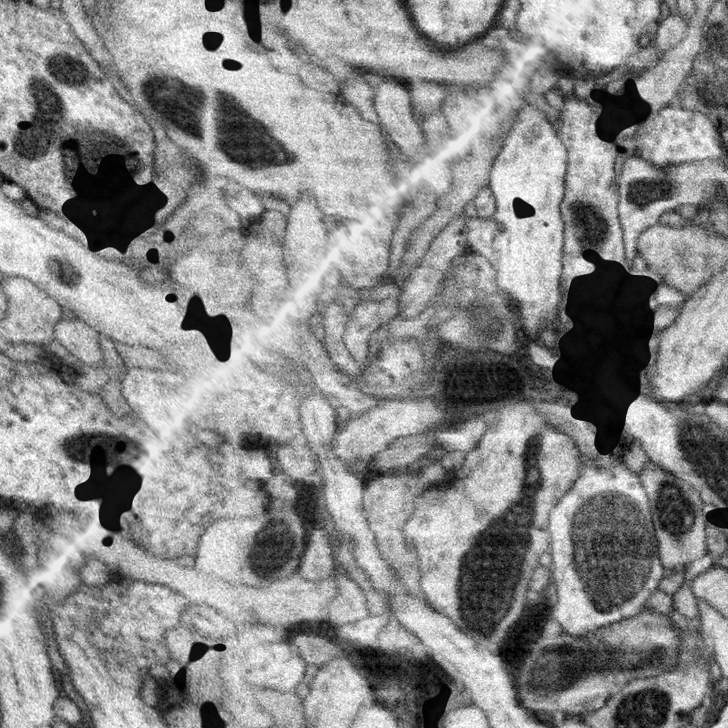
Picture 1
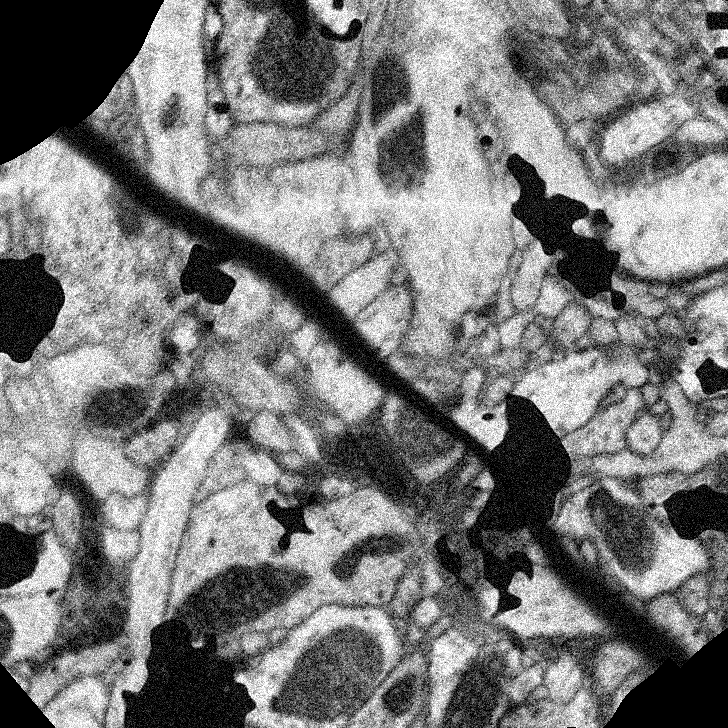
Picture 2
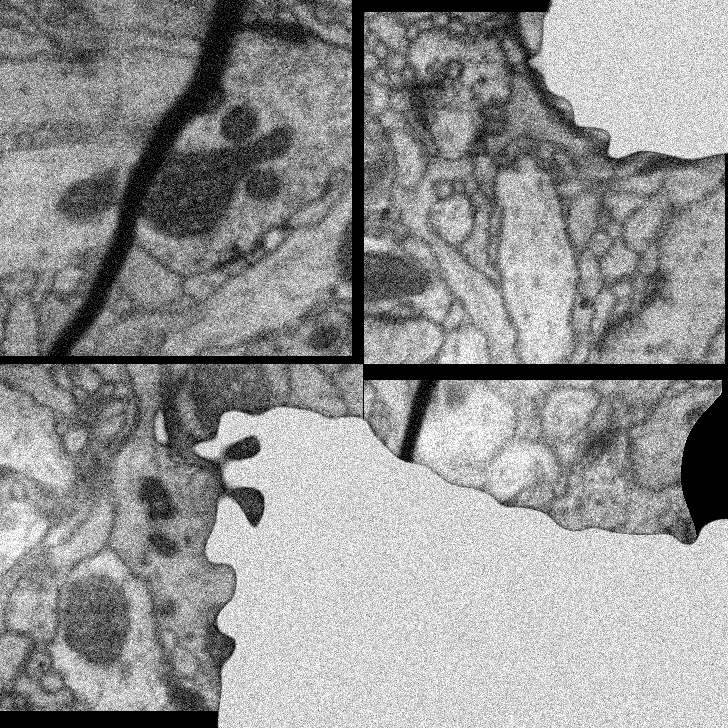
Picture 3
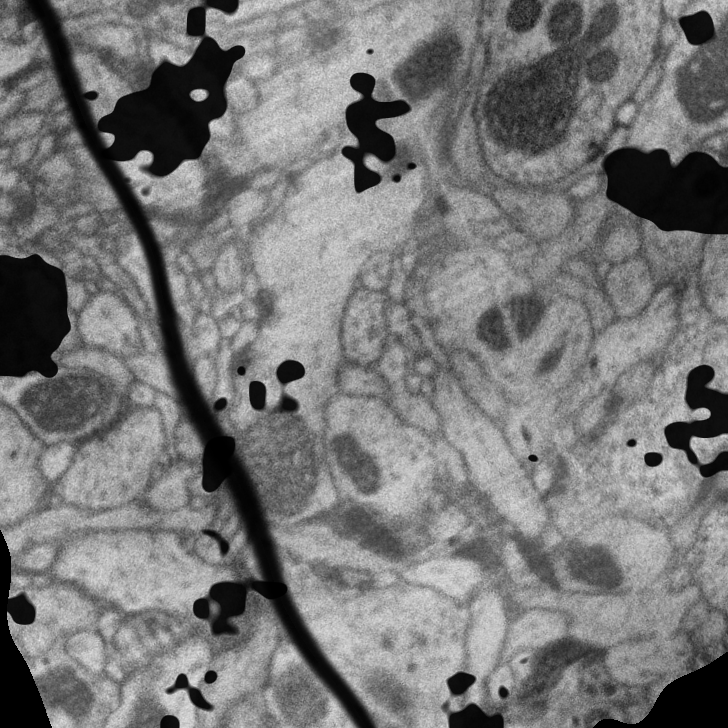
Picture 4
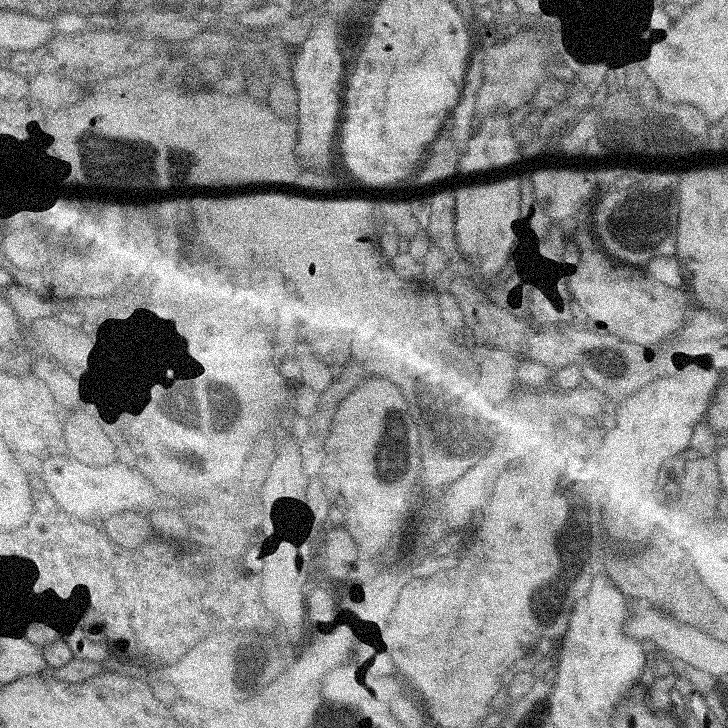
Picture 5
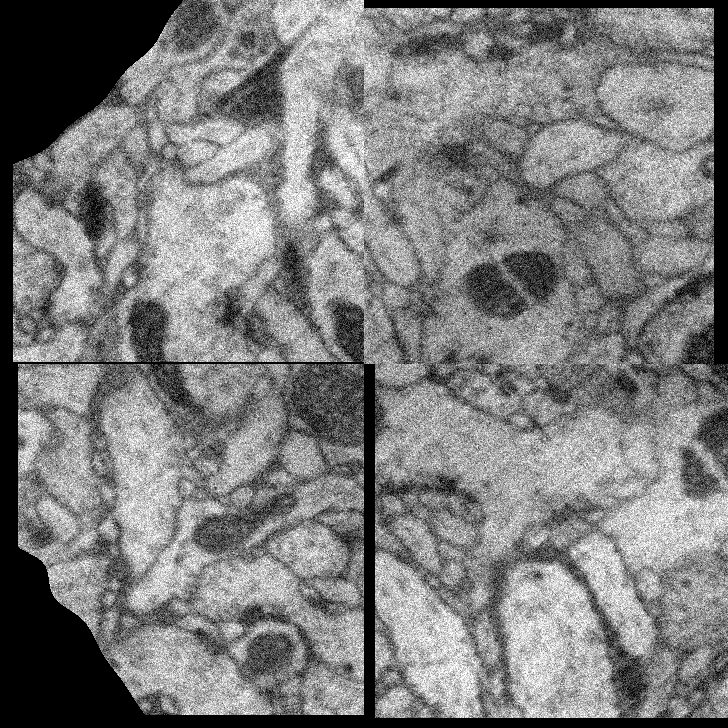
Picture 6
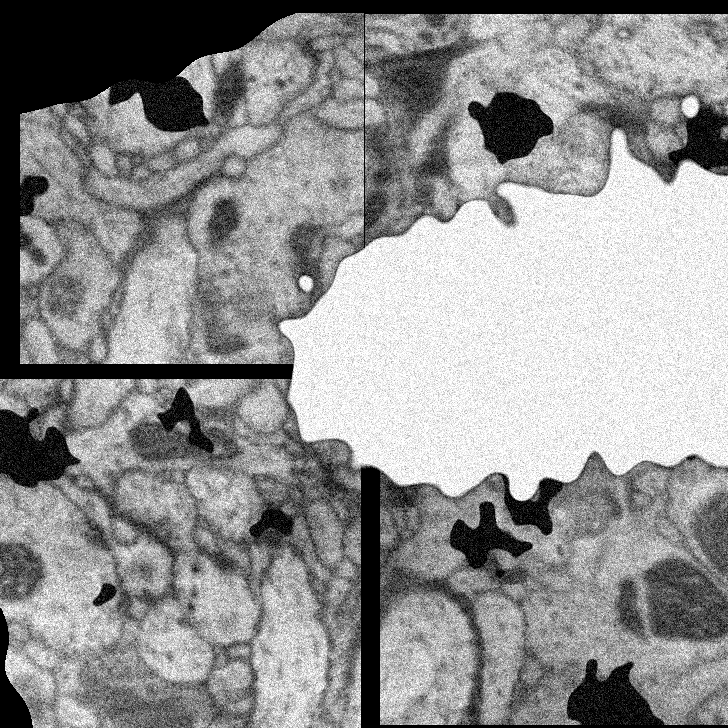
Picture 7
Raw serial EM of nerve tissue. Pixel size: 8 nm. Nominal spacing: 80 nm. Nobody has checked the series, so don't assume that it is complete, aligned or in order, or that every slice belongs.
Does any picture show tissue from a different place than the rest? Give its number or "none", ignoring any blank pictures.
none

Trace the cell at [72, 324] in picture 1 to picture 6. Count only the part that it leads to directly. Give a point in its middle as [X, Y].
[588, 189]

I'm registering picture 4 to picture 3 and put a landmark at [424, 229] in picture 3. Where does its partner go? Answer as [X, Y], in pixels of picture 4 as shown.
[86, 338]

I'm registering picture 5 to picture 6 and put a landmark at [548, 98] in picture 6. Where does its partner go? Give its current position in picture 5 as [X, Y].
[71, 547]

